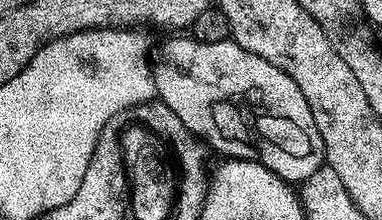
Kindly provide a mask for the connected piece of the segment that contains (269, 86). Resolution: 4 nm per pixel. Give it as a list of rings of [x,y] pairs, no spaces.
[[[173,34],[170,36],[173,37],[162,46],[161,53],[155,56],[155,63],[152,65],[153,86],[160,101],[165,102],[171,110],[175,111],[180,121],[185,124],[192,134],[199,137],[202,141],[208,142],[208,145],[214,151],[216,149],[222,152],[220,154],[222,157],[234,160],[255,160],[258,164],[267,166],[267,170],[271,170],[276,176],[291,182],[294,182],[293,180],[297,180],[296,182],[304,180],[314,169],[325,164],[323,138],[315,126],[315,118],[311,114],[311,106],[307,106],[307,98],[303,98],[303,90],[299,90],[299,86],[295,86],[292,78],[287,74],[283,74],[283,70],[279,70],[279,66],[271,66],[271,62],[267,62],[267,58],[259,58],[259,54],[251,54],[251,50],[243,50],[232,38],[206,42],[206,40],[196,39],[189,34]]]

